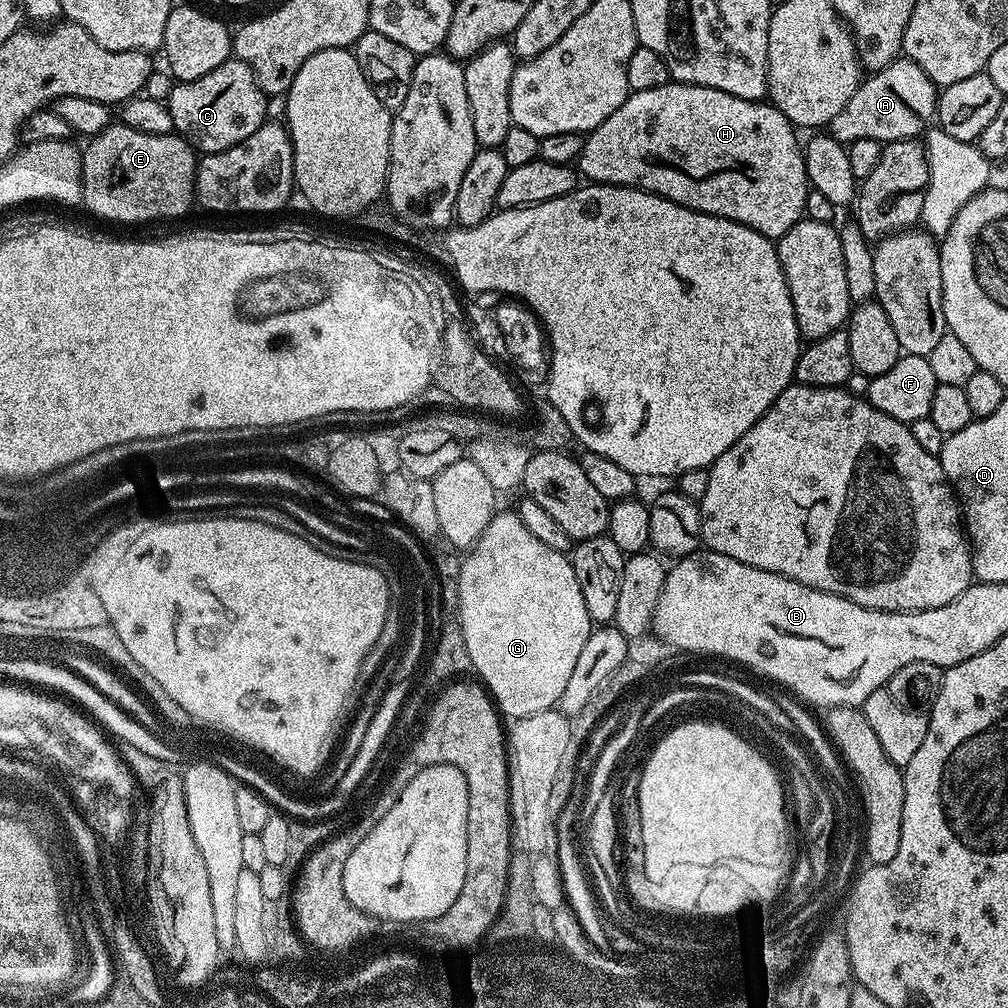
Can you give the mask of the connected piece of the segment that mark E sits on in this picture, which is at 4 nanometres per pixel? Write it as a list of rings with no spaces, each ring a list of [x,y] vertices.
[[[112,122],[108,127],[101,130],[87,141],[88,149],[83,149],[82,155],[82,180],[84,182],[83,207],[88,207],[96,216],[104,220],[117,220],[120,224],[144,224],[147,220],[168,220],[171,216],[184,216],[191,210],[196,200],[196,166],[198,163],[198,152],[193,145],[189,144],[183,136],[167,132],[166,134],[146,134],[142,130],[134,130],[122,122]]]

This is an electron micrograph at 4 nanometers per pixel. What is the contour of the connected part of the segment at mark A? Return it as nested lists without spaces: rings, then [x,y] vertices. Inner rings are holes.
[[[897,58],[869,76],[872,77],[869,80],[867,77],[858,90],[854,90],[854,98],[834,114],[830,135],[845,146],[862,138],[891,142],[919,137],[929,123],[927,120],[935,117],[938,99],[938,85],[928,77],[926,70],[912,60]]]

